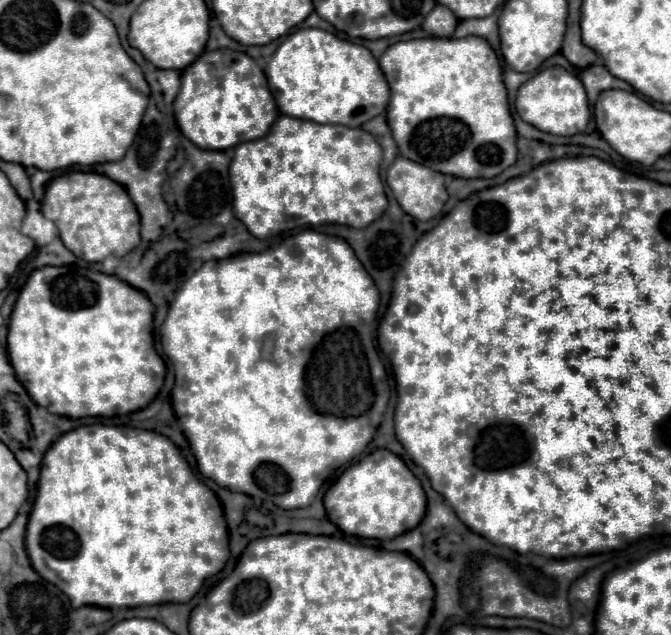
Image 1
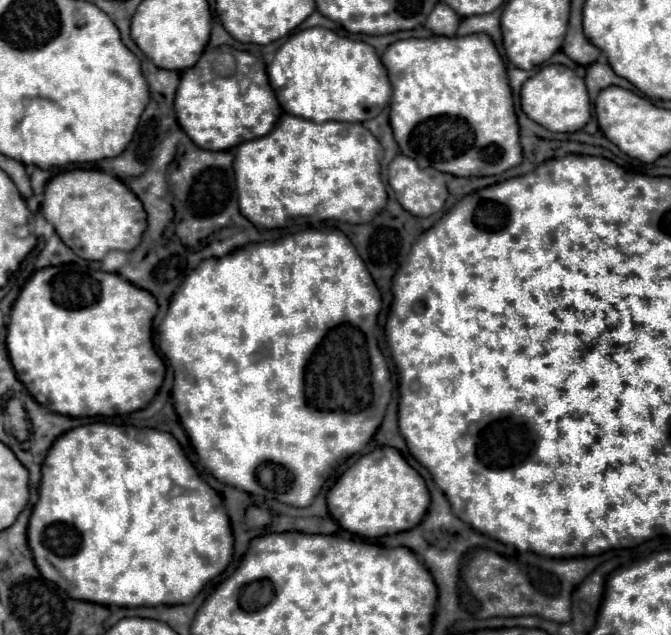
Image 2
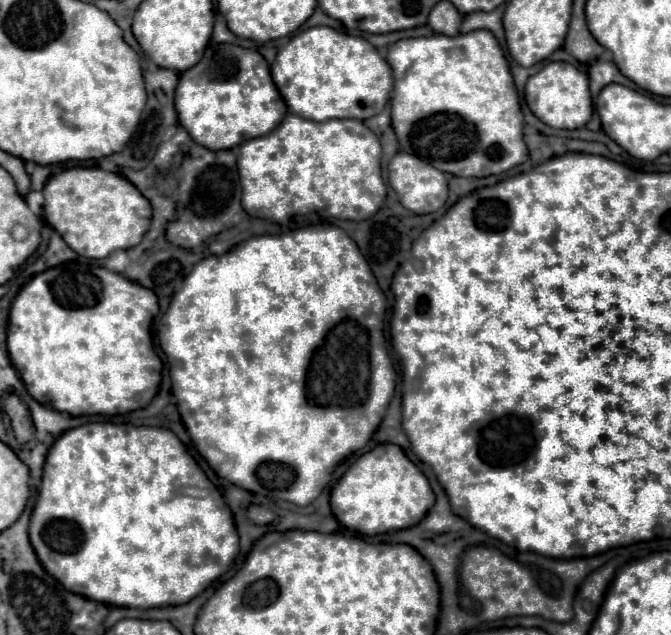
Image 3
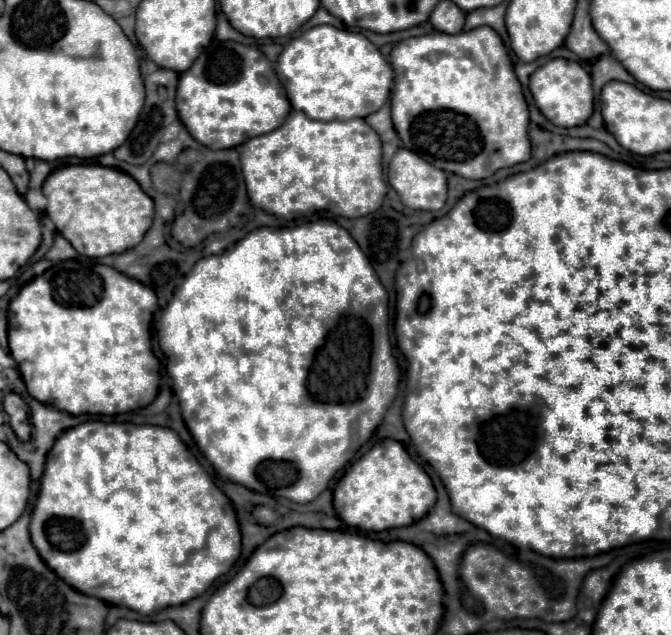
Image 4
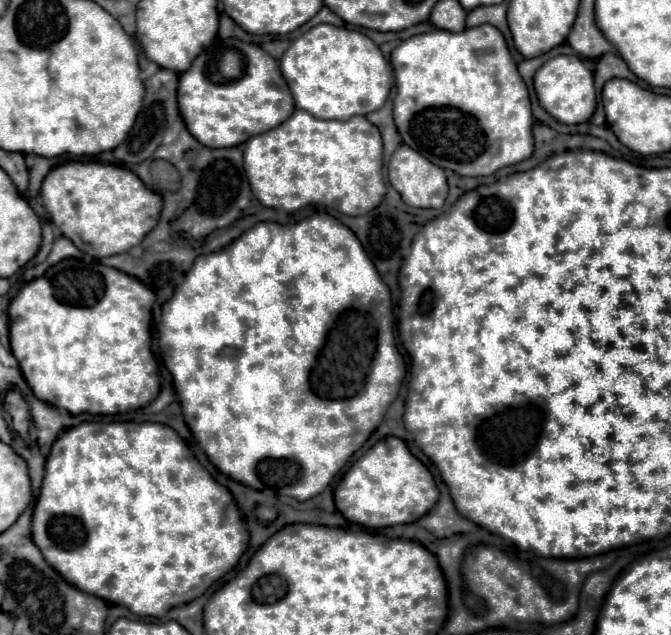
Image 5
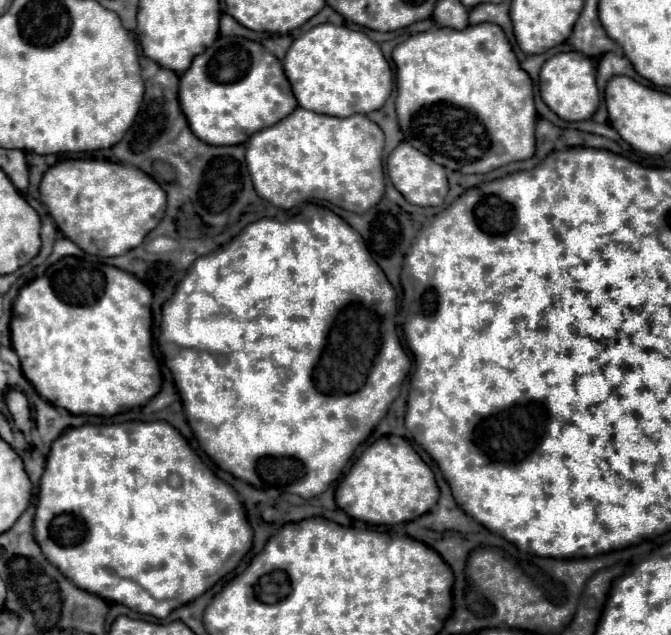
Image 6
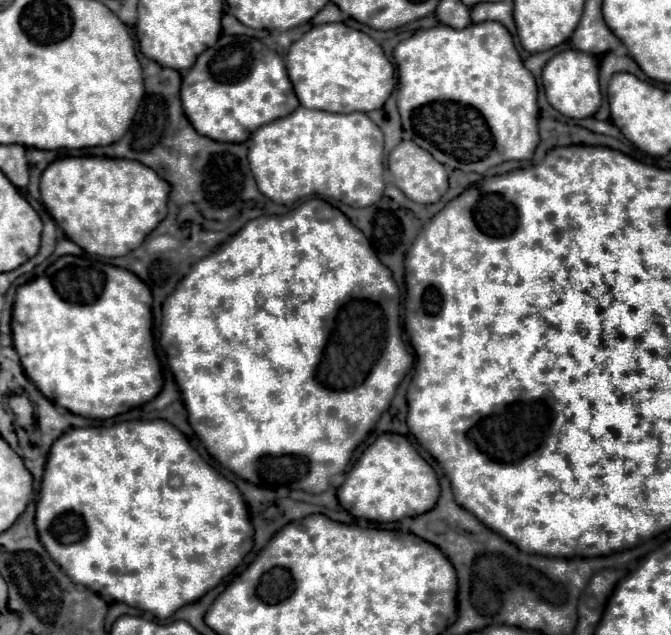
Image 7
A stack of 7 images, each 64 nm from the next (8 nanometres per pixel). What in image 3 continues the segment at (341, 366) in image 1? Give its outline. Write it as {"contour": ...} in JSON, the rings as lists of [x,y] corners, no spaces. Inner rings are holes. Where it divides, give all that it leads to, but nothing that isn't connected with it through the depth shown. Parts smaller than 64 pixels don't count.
{"contour":[[[306,226],[306,228],[292,230],[286,236],[284,234],[252,236],[234,248],[236,250],[228,250],[222,256],[208,256],[200,260],[190,272],[190,276],[186,278],[184,286],[174,294],[168,312],[162,316],[158,342],[170,362],[172,394],[178,400],[178,410],[184,416],[182,420],[190,438],[194,440],[198,452],[208,460],[208,464],[216,470],[218,476],[226,478],[228,482],[244,490],[250,492],[266,490],[266,494],[270,494],[272,498],[306,506],[320,496],[320,492],[330,482],[330,476],[338,468],[338,464],[368,444],[374,430],[380,426],[384,412],[394,396],[396,370],[386,352],[386,338],[384,338],[386,296],[380,290],[356,242],[338,226],[324,226],[324,228]],[[254,478],[264,488],[254,488]]]}

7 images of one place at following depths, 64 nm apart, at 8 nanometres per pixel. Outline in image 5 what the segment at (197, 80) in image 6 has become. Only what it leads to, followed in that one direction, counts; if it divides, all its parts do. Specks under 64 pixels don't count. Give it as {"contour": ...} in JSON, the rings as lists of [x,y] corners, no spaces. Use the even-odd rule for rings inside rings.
{"contour":[[[236,38],[216,40],[208,50],[204,50],[188,68],[188,72],[180,74],[178,86],[178,106],[180,114],[190,130],[190,134],[200,140],[208,148],[224,148],[224,146],[238,146],[248,138],[282,124],[294,112],[294,98],[288,90],[284,76],[276,60],[264,52],[256,44],[248,44]]]}

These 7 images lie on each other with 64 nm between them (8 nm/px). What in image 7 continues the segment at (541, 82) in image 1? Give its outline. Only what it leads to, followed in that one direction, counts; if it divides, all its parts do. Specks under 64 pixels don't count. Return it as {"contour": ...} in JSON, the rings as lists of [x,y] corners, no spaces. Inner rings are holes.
{"contour":[[[564,50],[556,54],[542,72],[542,84],[548,102],[568,118],[588,118],[594,116],[602,104],[600,84],[598,84],[598,60],[592,54],[580,50]]]}

